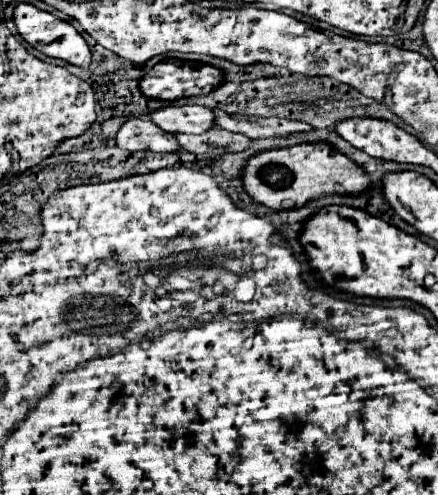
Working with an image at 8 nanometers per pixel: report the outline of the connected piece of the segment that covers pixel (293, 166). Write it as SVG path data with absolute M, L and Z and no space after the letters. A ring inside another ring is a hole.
M327 142L319 144L299 144L291 148L279 148L261 152L249 158L243 170L243 182L249 196L273 210L293 210L307 202L327 196L327 194L353 194L359 196L371 188L367 172L349 160L345 154L337 152Z

